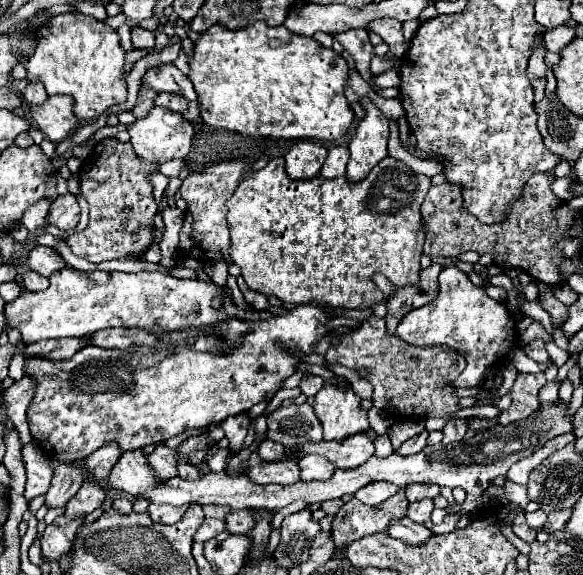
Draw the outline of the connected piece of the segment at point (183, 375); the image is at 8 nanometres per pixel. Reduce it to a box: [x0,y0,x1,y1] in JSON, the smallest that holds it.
[24,304,330,462]

